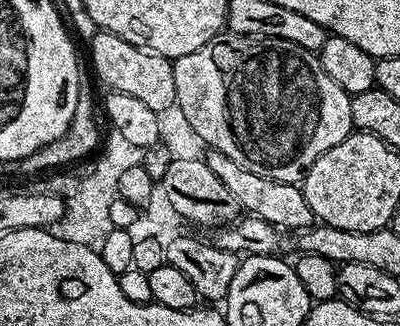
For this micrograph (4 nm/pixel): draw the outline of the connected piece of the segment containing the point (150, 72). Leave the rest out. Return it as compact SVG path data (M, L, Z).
M100 30L95 34L99 35L95 35L91 39L91 63L95 66L96 77L107 86L107 89L117 93L125 93L129 97L137 97L142 103L149 105L149 109L158 112L176 104L175 82L173 81L175 65L172 60L152 51L146 51L144 47L129 45L129 41L125 41L108 31Z

